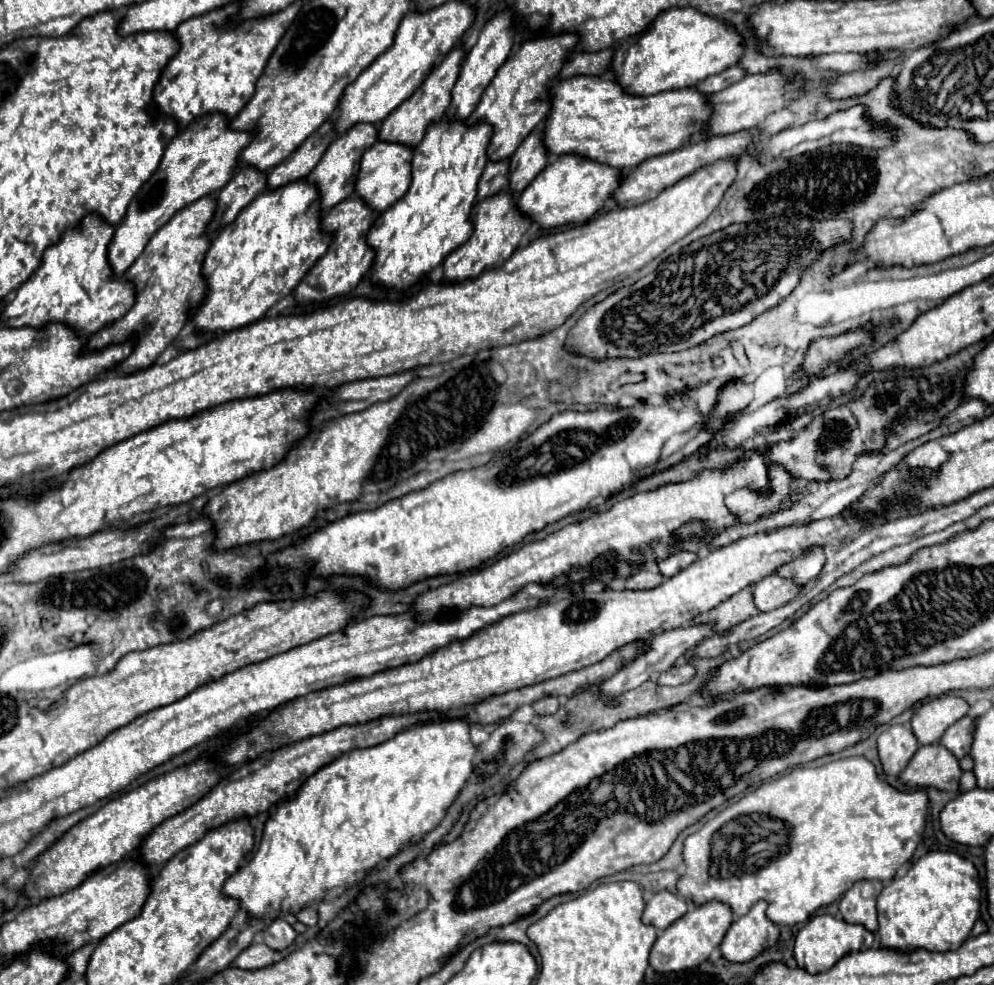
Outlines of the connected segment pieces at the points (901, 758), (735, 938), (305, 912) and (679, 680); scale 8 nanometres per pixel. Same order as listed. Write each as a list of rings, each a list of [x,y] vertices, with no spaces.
[[[891,725],[889,729],[885,729],[879,735],[877,745],[883,769],[889,775],[899,775],[919,747],[913,731],[903,725]]]
[[[757,901],[747,915],[733,921],[721,943],[725,959],[733,963],[751,961],[755,955],[777,943],[779,927],[767,919],[767,907],[767,901]]]
[[[315,907],[299,909],[299,911],[295,913],[295,917],[297,917],[303,925],[315,925],[315,923],[317,923],[317,909],[315,909]]]
[[[681,663],[681,665],[673,665],[671,669],[667,669],[665,673],[661,673],[657,677],[659,685],[683,685],[689,683],[695,677],[697,669],[691,663]]]

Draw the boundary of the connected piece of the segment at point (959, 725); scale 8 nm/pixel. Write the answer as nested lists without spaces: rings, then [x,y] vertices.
[[[965,715],[963,719],[959,719],[955,725],[951,725],[943,739],[939,741],[941,745],[945,745],[957,759],[961,759],[963,755],[967,755],[971,751],[971,743],[973,743],[973,715]]]

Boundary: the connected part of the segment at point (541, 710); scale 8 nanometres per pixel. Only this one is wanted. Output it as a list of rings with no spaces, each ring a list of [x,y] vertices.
[[[547,695],[547,697],[541,697],[539,701],[533,703],[533,709],[537,715],[547,715],[547,713],[555,713],[559,709],[559,697],[555,695]]]

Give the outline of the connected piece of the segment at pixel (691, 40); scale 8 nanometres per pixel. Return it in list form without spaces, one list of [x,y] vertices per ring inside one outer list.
[[[675,7],[665,13],[661,13],[643,33],[637,37],[629,37],[619,43],[615,57],[613,57],[613,71],[617,75],[619,85],[635,95],[655,95],[661,91],[681,89],[681,87],[693,87],[707,79],[709,75],[717,75],[725,71],[727,67],[733,67],[739,63],[745,51],[745,41],[737,33],[737,29],[731,23],[725,23],[717,17],[711,17],[707,13],[701,13],[693,7]]]

